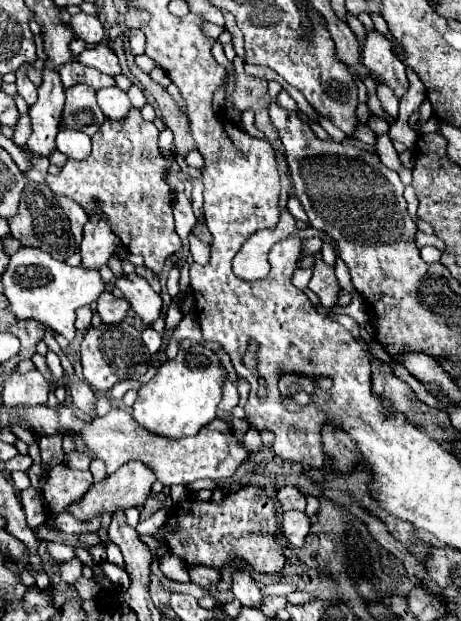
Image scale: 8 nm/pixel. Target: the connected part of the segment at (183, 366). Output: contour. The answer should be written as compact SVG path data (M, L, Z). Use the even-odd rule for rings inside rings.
M192 344L192 348L180 350L174 360L164 362L156 376L138 390L132 416L140 426L156 436L172 440L192 436L216 418L216 406L222 398L222 382L224 370L218 356L202 344Z

